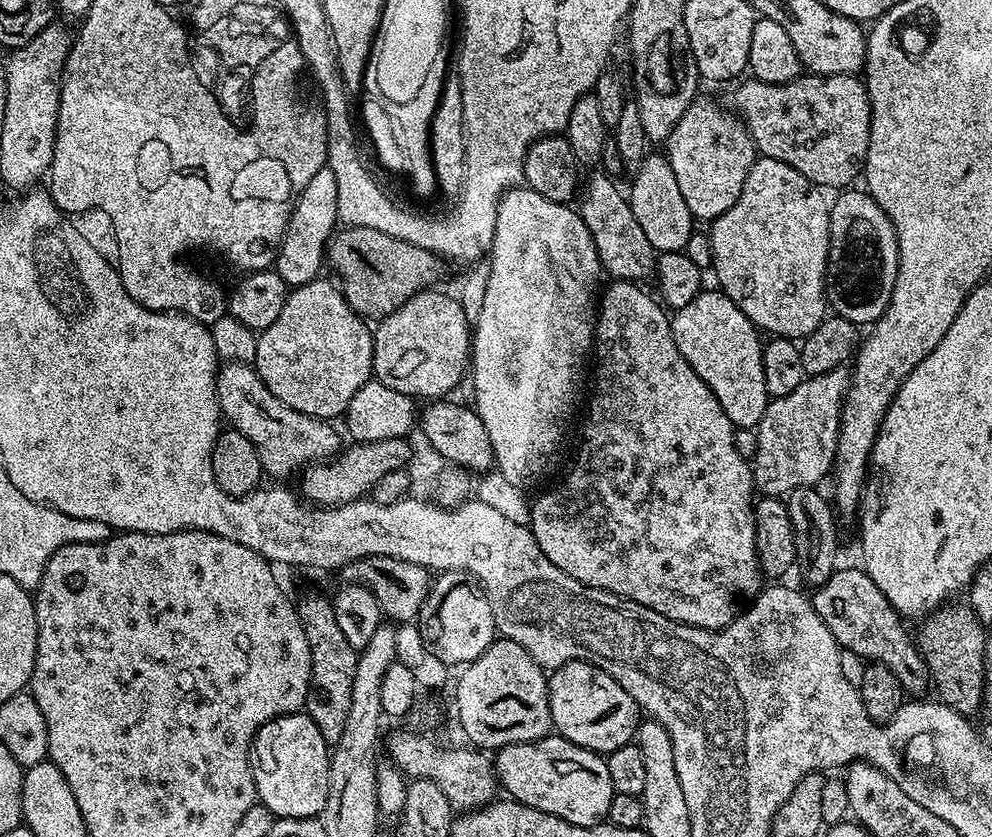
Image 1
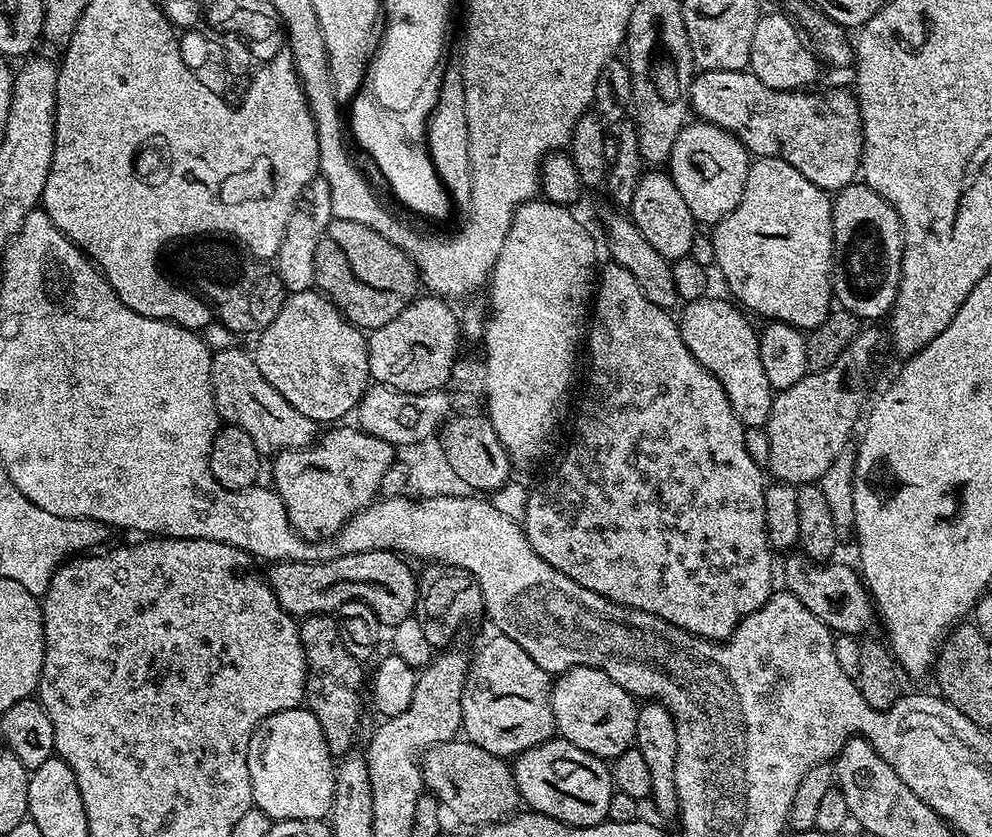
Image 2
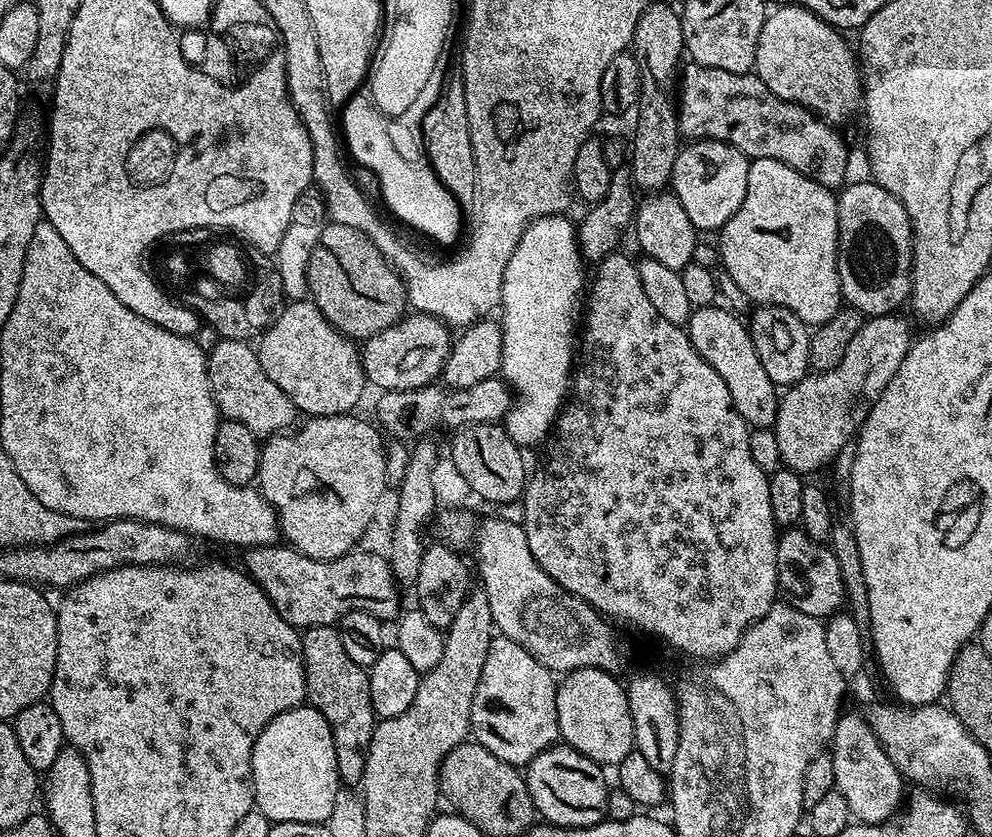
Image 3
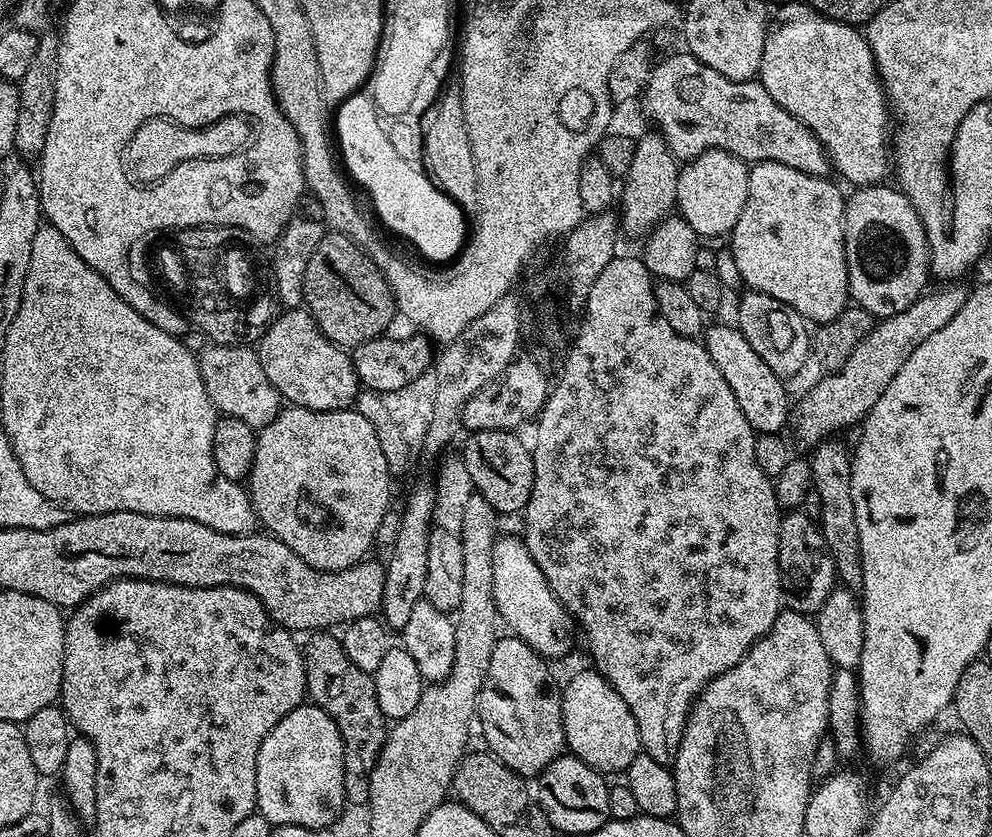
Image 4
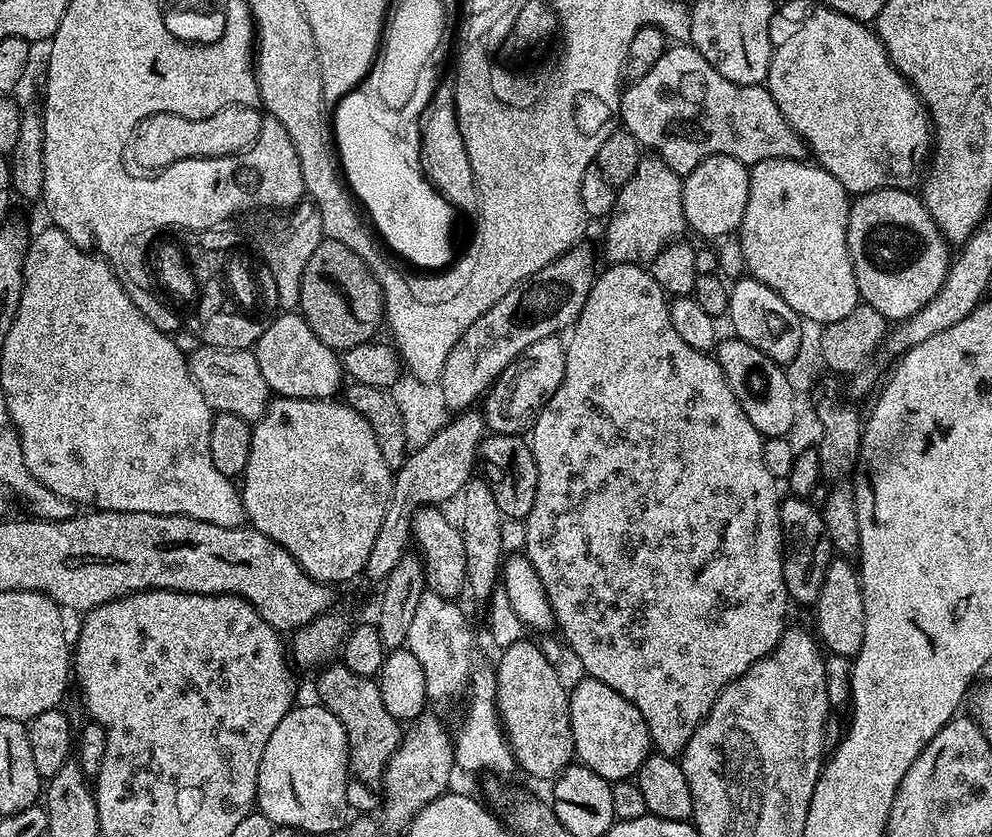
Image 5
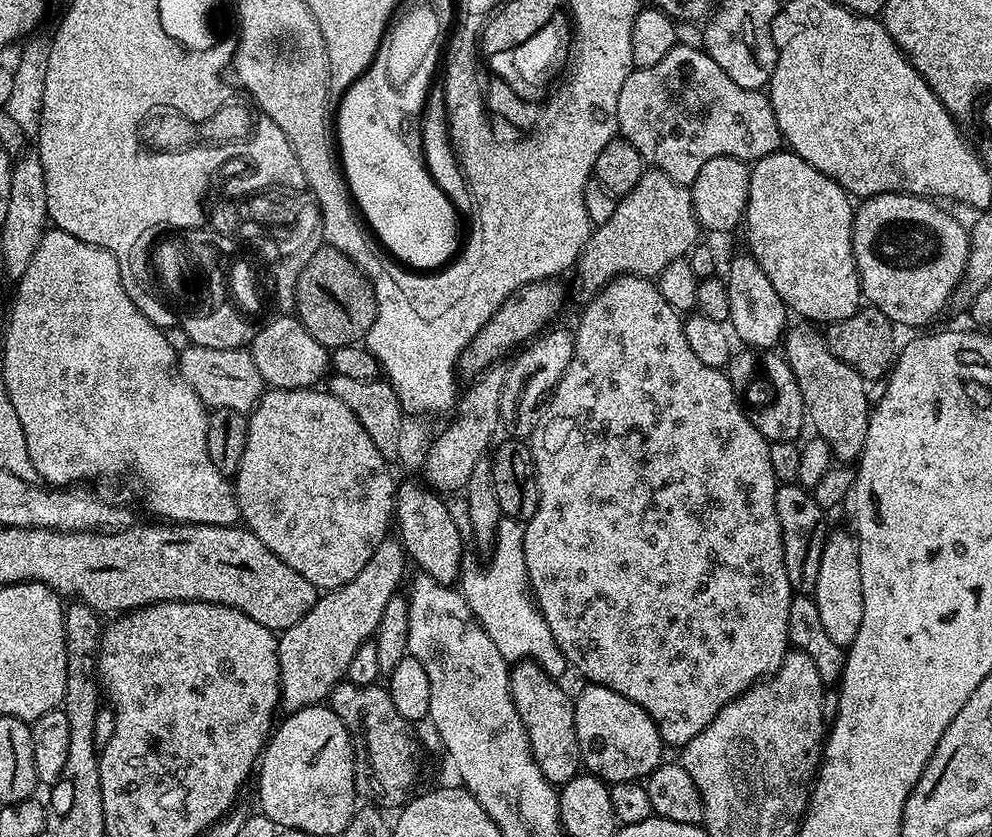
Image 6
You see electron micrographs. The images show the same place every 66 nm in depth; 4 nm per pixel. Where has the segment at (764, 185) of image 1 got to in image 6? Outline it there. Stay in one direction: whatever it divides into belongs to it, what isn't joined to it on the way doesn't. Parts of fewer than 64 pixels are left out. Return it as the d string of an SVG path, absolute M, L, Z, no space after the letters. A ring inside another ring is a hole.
M791 150L755 161L748 177L747 251L770 278L770 286L805 321L850 318L862 307L862 293L852 249L854 204L849 193Z

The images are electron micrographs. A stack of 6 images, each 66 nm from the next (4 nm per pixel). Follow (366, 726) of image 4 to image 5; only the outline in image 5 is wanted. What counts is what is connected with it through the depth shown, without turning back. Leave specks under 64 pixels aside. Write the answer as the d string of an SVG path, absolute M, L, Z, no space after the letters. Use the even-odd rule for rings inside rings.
M332 662L319 669L316 692L319 703L346 730L348 739L348 781L346 782L346 802L356 814L372 814L381 807L384 771L400 745L402 724L386 710L382 702L380 685L373 677L359 676L342 662Z

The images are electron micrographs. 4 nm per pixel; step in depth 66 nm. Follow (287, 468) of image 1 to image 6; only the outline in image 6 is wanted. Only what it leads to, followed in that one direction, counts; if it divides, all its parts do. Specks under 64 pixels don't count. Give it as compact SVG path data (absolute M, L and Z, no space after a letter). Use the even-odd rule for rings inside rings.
M190 344L178 354L180 376L198 394L205 409L225 408L238 410L245 414L251 413L260 397L266 391L262 374L258 374L258 366L254 366L251 351L242 348L230 350L210 350L206 346Z

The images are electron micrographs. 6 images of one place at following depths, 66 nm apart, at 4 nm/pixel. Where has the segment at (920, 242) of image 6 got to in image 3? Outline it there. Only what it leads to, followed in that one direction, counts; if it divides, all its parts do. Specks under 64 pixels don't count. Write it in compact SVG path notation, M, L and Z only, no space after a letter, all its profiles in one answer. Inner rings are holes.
M871 178L857 184L845 183L836 196L838 210L838 274L840 275L840 295L849 308L857 308L869 316L887 316L905 307L912 295L912 227L910 218L898 198Z

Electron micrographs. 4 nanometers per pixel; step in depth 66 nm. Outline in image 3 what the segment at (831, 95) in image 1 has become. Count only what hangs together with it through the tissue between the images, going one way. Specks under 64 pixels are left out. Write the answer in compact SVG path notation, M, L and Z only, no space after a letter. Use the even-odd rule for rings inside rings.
M692 62L683 69L678 80L678 119L681 137L694 140L725 140L743 156L752 160L774 158L794 170L804 173L806 178L821 184L823 188L839 189L845 183L848 172L848 148L837 129L827 120L808 111L807 108L779 100L755 74L727 72L713 68L701 68Z

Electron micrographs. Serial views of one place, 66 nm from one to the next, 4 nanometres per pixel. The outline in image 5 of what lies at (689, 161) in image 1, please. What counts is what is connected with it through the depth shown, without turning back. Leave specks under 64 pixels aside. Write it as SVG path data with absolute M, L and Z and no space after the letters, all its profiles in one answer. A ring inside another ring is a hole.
M707 156L694 170L690 170L688 176L683 177L682 186L682 210L684 211L684 223L692 228L700 236L705 236L705 241L716 242L719 236L728 236L739 229L742 222L742 214L746 214L746 202L750 198L749 165L743 164L738 158L729 156Z

